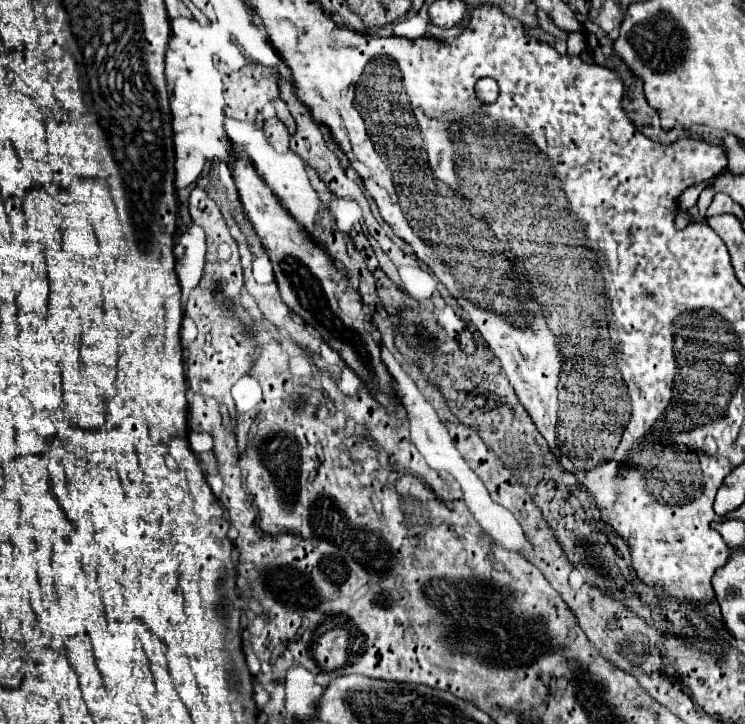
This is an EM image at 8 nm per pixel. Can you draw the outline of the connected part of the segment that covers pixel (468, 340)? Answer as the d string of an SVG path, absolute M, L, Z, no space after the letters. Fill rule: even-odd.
M463 329L463 331L459 333L459 347L461 347L465 353L473 353L473 351L475 351L475 339L473 339L473 335L471 335L469 329Z

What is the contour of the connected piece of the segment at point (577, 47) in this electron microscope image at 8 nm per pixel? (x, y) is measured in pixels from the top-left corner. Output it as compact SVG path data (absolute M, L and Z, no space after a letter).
M583 31L569 33L569 39L567 39L567 55L579 55L585 49L587 49L587 45L585 45Z

